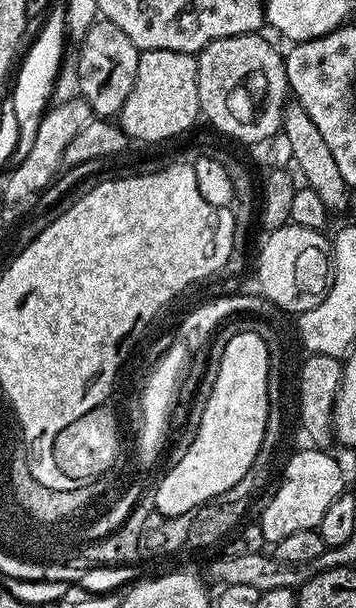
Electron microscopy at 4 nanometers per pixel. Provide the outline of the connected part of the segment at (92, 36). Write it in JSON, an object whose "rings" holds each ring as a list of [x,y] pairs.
{"rings":[[[106,19],[95,20],[78,45],[79,62],[75,65],[75,73],[79,76],[78,92],[87,100],[96,118],[118,118],[129,91],[133,91],[141,50],[117,23]]]}

